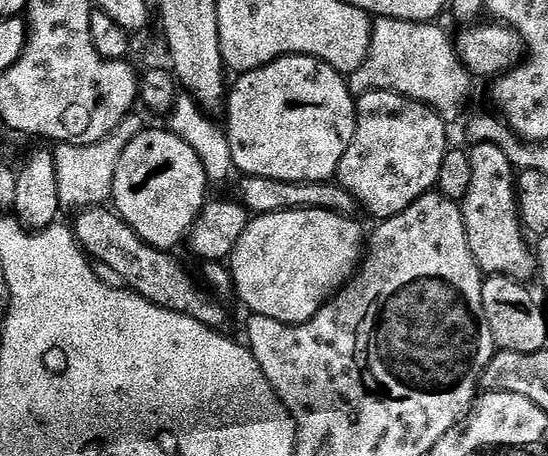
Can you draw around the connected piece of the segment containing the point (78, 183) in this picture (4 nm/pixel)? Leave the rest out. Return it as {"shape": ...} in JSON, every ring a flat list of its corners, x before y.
{"shape":[[132,113,108,137,92,145,72,145,59,143,53,148,56,165,56,185,60,189,60,201,63,208,81,209,105,204,114,194,116,165,124,149,144,130,144,123,138,113]]}

